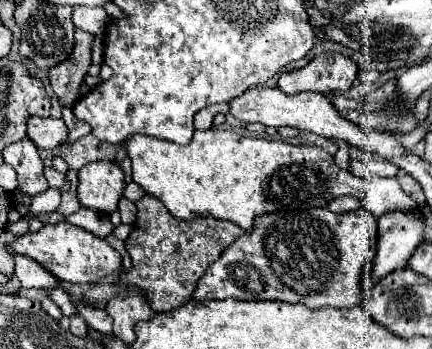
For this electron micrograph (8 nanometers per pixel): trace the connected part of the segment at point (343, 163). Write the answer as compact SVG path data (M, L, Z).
M339 140L339 149L337 153L334 155L334 160L336 164L342 169L348 169L350 164L349 158L349 145L342 140Z

